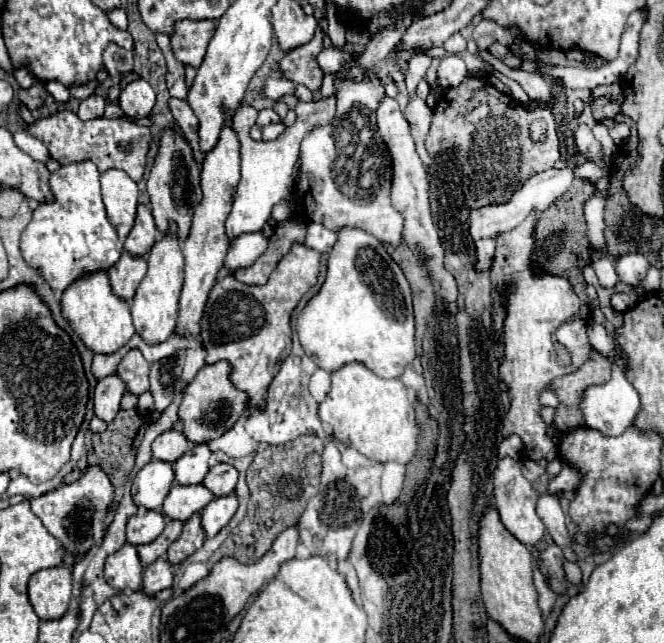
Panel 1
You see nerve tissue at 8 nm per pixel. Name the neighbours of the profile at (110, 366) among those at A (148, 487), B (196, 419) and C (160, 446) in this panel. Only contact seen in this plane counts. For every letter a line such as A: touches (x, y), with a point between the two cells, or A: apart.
A: apart
B: apart
C: apart

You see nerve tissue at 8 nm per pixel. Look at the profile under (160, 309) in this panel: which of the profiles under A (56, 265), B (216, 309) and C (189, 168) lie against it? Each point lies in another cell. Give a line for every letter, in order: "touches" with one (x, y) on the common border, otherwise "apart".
A: apart
B: apart
C: touches (176, 228)

